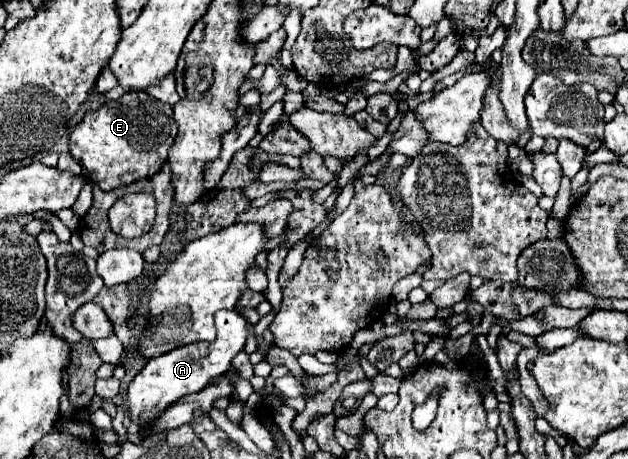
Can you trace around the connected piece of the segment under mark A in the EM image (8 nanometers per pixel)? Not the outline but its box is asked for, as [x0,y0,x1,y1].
[127,310,247,426]

